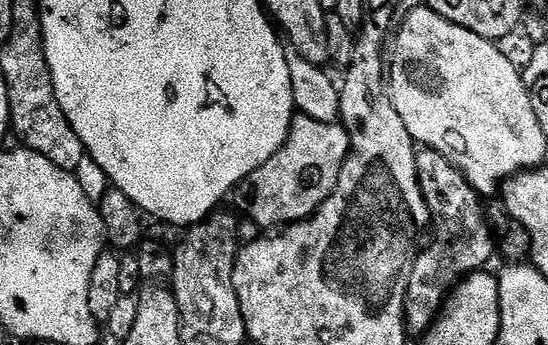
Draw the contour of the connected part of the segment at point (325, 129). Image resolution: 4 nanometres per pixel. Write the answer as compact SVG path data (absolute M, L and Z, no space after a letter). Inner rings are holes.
M295 116L284 147L280 147L268 163L256 167L254 174L248 178L251 219L262 231L274 231L314 216L319 205L323 205L334 193L348 154L350 134L346 132L345 125L316 123L316 119Z

